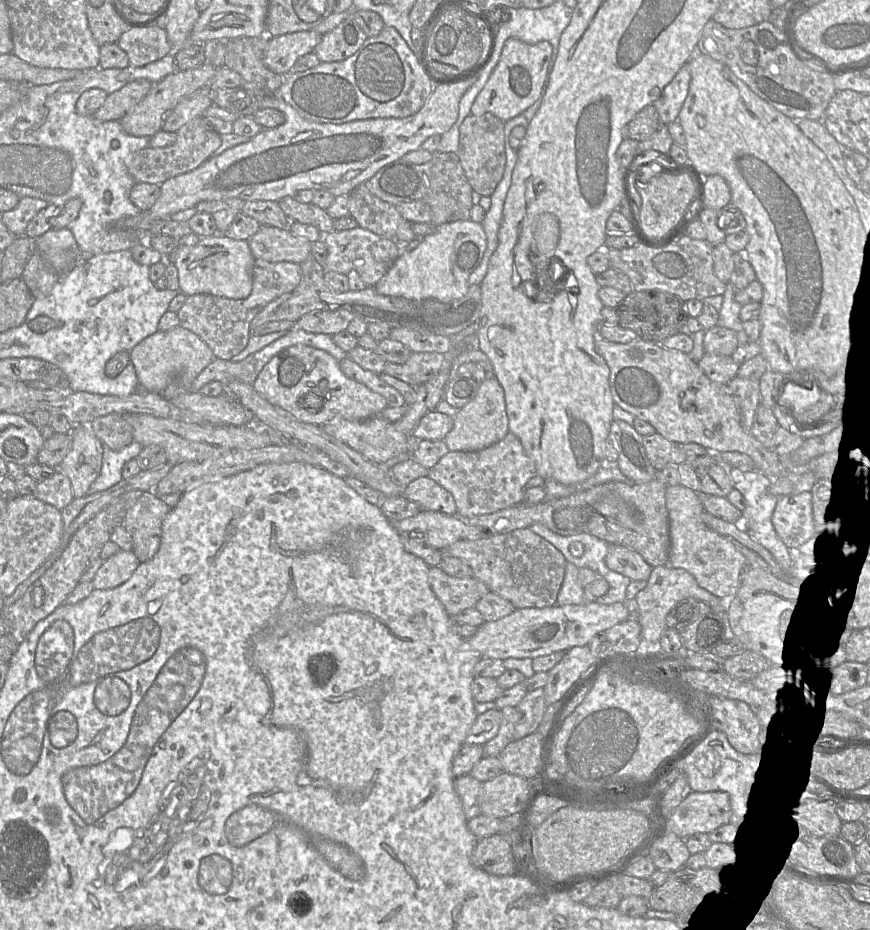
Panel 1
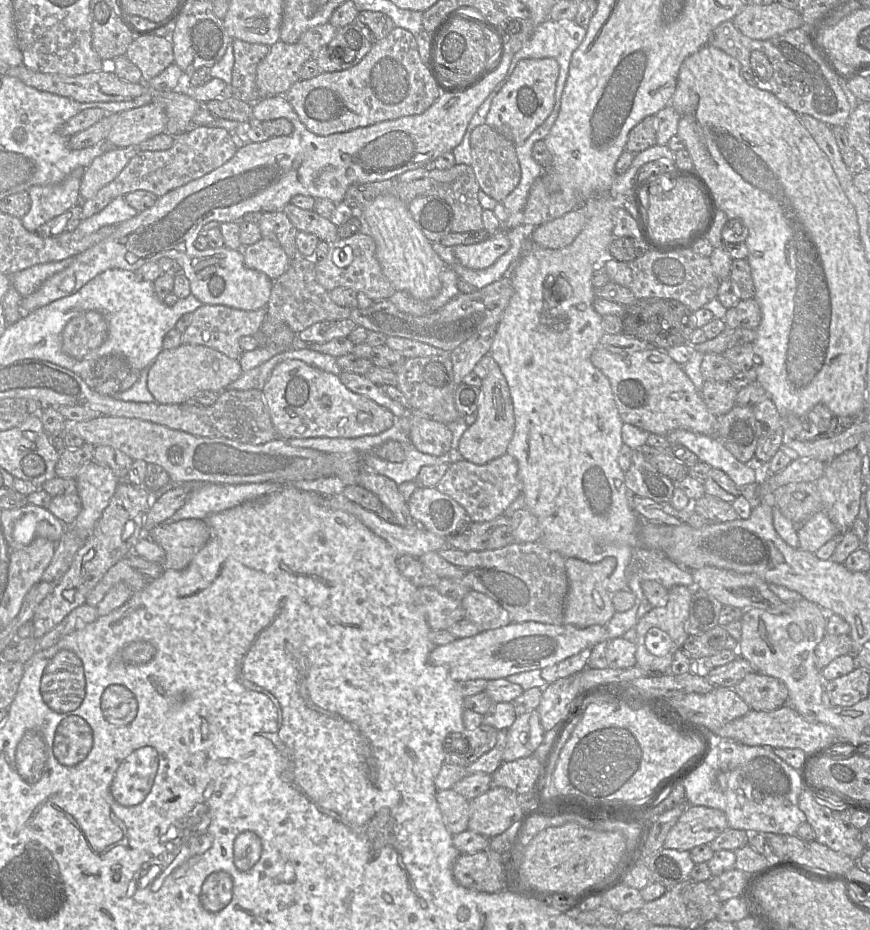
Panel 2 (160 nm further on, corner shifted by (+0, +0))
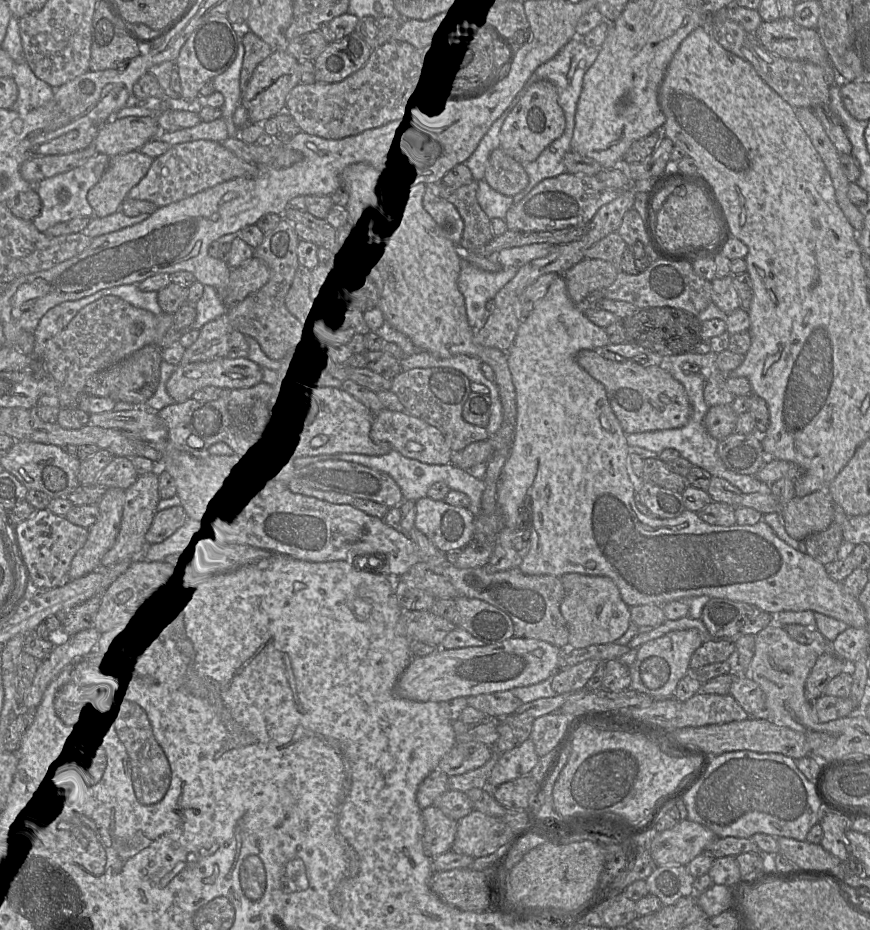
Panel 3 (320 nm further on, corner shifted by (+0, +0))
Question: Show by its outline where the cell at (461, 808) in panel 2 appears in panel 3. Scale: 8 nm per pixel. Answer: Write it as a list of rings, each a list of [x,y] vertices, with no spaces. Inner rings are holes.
[[[435,805],[423,809],[422,818],[424,848],[434,860],[442,853],[451,850],[457,833],[458,821],[446,816]]]

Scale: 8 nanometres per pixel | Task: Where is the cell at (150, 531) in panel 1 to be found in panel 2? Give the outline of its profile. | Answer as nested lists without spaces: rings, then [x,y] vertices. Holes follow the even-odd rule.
[[[183,519],[158,525],[146,535],[164,550],[165,569],[183,570],[205,546],[210,530],[204,520]]]

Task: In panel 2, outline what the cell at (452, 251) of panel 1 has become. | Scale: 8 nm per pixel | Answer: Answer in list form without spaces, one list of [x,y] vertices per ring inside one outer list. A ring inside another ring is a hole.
[[[502,229],[484,241],[471,245],[456,245],[453,253],[459,262],[470,269],[481,270],[493,265],[511,246],[506,232]]]

